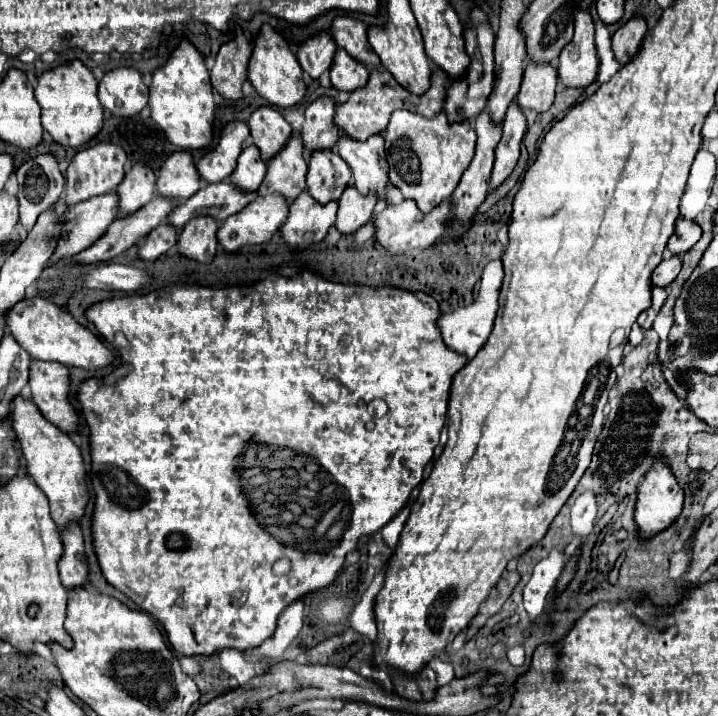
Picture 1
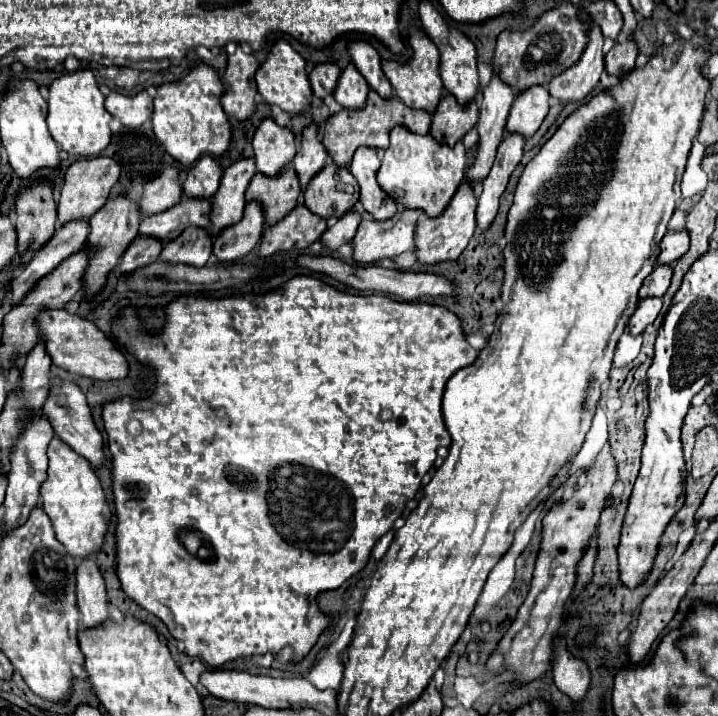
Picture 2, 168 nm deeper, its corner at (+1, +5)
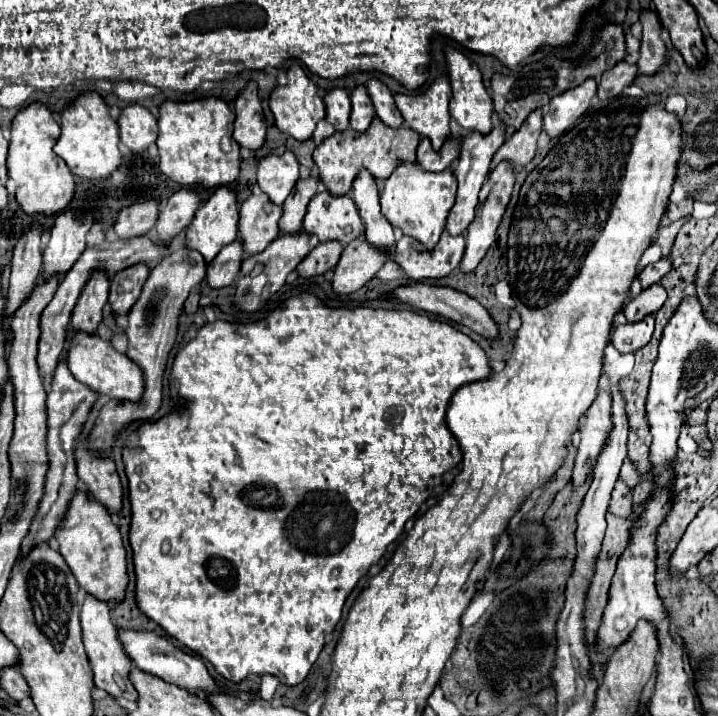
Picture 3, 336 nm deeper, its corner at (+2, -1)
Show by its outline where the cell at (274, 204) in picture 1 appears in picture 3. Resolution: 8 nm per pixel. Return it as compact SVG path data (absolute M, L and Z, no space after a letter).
M235 240L219 250L219 254L207 266L207 282L213 288L229 286L237 280L243 262L243 242Z

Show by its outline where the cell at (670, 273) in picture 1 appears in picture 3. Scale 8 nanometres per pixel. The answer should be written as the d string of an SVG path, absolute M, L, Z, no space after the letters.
M651 284L639 296L635 296L623 312L629 322L637 322L637 320L645 318L647 314L655 314L665 300L667 300L665 288L661 284Z

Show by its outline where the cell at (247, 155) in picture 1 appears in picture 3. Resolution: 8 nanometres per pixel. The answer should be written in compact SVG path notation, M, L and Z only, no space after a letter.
M221 186L211 198L197 210L195 220L185 230L185 244L199 250L205 262L211 262L217 252L233 242L239 234L239 208L237 194L233 188Z

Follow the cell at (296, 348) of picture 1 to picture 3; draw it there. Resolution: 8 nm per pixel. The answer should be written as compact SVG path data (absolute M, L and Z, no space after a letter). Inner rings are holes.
M301 292L297 296L291 296L289 300L285 300L285 306L275 308L267 318L263 318L261 322L249 322L249 324L241 324L241 322L227 322L227 320L217 320L211 324L205 324L197 330L197 336L193 340L189 340L175 356L173 360L173 368L171 368L171 376L169 376L169 388L171 388L171 400L179 406L177 410L165 414L163 418L155 420L155 422L147 422L142 424L138 430L138 440L135 442L127 442L127 446L123 448L123 464L125 464L125 474L129 478L129 502L131 502L131 524L129 524L129 544L133 550L133 566L135 566L135 576L137 576L137 588L135 588L135 602L137 608L151 618L155 624L159 624L171 638L175 638L177 642L181 642L183 646L187 646L189 650L193 650L195 654L199 654L201 658L209 660L213 664L213 668L225 676L231 682L241 682L247 674L273 674L277 676L283 684L287 686L295 686L299 682L305 680L305 676L309 674L311 666L315 664L323 644L325 644L325 636L331 634L341 618L341 610L343 604L347 600L347 596L351 594L351 590L355 588L355 584L359 582L361 576L367 574L371 564L377 564L379 558L385 554L385 548L403 532L405 522L415 516L415 512L419 510L419 506L429 498L429 488L441 484L441 476L457 466L461 462L461 450L459 444L455 440L455 436L449 432L447 424L445 424L445 410L449 404L451 394L467 384L467 382L475 382L475 380L483 380L491 374L489 362L485 352L481 350L481 346L477 342L473 342L467 334L463 334L461 330L453 328L449 322L439 322L439 320L431 320L423 314L411 312L411 310L373 310L373 308L329 308L325 302L321 302L315 294L309 292ZM163 540L169 542L169 552L161 552Z

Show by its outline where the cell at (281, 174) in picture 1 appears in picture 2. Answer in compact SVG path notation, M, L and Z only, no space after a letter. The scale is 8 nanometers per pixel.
M286 168L276 178L256 174L246 190L246 202L258 200L264 210L264 224L274 226L290 210L294 210L300 194L302 192L296 172L292 168Z

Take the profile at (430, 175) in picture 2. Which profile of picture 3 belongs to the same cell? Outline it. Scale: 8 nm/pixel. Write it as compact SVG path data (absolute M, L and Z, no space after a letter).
M399 162L393 174L383 182L381 192L381 212L385 218L403 230L403 234L409 234L425 244L425 248L431 248L439 242L441 232L445 230L445 222L449 216L449 210L453 208L457 194L457 178L451 168L443 172L425 172L417 162Z

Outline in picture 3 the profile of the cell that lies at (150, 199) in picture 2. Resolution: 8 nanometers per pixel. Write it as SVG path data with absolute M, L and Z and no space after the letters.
M145 200L131 204L119 212L115 222L115 232L121 238L131 238L139 234L147 234L153 230L159 218L159 200Z

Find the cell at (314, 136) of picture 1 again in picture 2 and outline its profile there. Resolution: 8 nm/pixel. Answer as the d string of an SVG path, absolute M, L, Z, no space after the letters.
M310 124L302 132L302 142L300 142L298 154L292 160L292 168L298 176L298 182L302 184L302 190L306 190L306 186L314 178L314 174L318 174L318 170L322 170L328 162L328 152L322 146L322 140L318 136L320 136L318 128L314 124Z

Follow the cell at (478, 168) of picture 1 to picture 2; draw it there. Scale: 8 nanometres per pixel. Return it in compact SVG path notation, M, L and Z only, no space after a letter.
M464 180L442 216L438 216L434 220L426 218L426 216L418 218L416 232L414 232L416 260L420 264L436 264L436 262L458 260L462 250L468 246L474 230L476 230L476 194L472 192L470 184Z

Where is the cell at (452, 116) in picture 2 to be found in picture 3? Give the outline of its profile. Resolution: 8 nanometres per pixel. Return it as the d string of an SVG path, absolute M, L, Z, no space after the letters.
M449 136L443 142L441 150L433 150L429 138L421 138L417 148L417 164L421 164L429 172L441 172L445 170L461 152L461 138Z

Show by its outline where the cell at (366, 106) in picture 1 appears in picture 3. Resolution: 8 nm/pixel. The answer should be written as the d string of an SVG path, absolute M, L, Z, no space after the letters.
M375 116L371 126L365 132L357 132L357 130L349 128L345 132L335 132L333 136L325 138L315 148L313 160L317 164L319 178L327 186L327 190L331 190L331 194L341 196L351 190L351 184L361 168L367 168L377 180L385 180L393 172L393 166L397 166L399 160L401 162L413 160L419 140L421 140L421 136L415 130L405 128L405 126L401 126L401 128L385 126L383 120Z

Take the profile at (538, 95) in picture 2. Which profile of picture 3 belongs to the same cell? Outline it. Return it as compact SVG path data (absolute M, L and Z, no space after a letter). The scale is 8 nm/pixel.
M539 108L539 110L533 110L529 118L521 124L521 128L515 130L513 136L507 138L507 142L497 150L491 168L495 168L497 162L501 160L509 160L515 166L515 170L529 164L531 158L535 156L537 138L541 130L543 130L543 110Z

